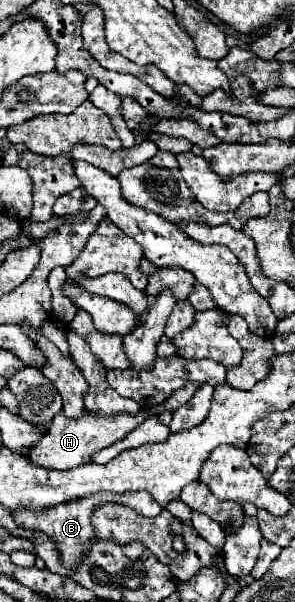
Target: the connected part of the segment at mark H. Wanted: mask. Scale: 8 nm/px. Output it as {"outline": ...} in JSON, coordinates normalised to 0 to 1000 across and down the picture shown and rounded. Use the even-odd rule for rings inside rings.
{"outline":[[[637,636],[624,646],[590,650],[590,653],[569,659],[563,669],[529,673],[529,676],[515,676],[515,679],[481,679],[461,693],[414,686],[414,689],[393,689],[393,693],[380,693],[380,696],[353,696],[353,693],[312,693],[305,686],[292,686],[292,689],[271,693],[271,696],[231,696],[231,693],[217,693],[210,686],[197,686],[197,689],[183,693],[163,719],[102,746],[95,762],[102,762],[115,772],[149,776],[149,779],[251,779],[251,776],[292,772],[292,769],[312,766],[319,752],[332,752],[339,746],[380,739],[386,733],[407,733],[407,729],[427,726],[454,709],[468,709],[502,686],[529,686],[529,689],[536,689],[536,686],[549,686],[549,683],[563,683],[563,679],[569,679],[569,683],[597,683],[610,673],[624,673],[624,669],[658,656],[658,650],[664,650],[671,643],[678,643],[671,636]]]}

